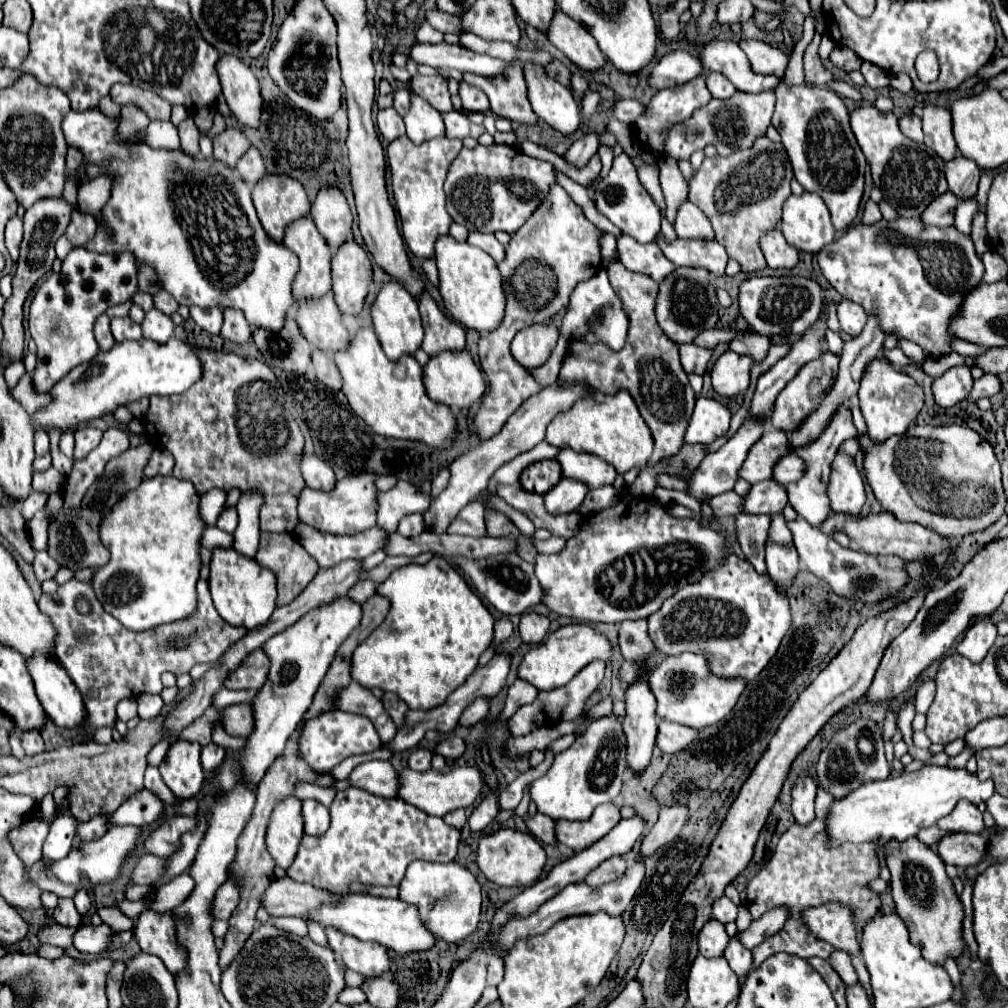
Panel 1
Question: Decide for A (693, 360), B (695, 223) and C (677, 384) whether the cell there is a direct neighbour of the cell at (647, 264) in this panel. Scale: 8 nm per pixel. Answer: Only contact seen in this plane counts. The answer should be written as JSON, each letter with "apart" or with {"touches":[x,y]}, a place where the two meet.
{"A":"apart","B":"apart","C":{"touches":[638,272]}}

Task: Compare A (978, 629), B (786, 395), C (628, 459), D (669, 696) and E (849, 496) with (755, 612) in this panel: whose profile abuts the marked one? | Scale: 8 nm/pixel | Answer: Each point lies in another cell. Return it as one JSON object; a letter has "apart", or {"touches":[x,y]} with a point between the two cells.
{"A":"apart","B":"apart","C":"apart","D":{"touches":[707,665]},"E":"apart"}

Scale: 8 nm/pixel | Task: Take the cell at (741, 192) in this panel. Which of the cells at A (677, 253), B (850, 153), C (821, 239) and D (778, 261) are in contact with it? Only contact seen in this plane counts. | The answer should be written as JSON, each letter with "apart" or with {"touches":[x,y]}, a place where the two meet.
{"A":{"touches":[723,245]},"B":{"touches":[788,158]},"C":{"touches":[781,207]},"D":{"touches":[760,247]}}

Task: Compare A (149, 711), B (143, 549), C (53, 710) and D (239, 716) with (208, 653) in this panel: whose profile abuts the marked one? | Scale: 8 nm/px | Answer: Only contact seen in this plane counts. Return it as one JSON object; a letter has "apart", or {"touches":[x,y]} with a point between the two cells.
{"A":{"touches":[148,692]},"B":{"touches":[148,629]},"C":{"touches":[76,688]},"D":"apart"}

